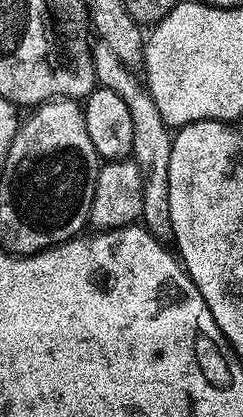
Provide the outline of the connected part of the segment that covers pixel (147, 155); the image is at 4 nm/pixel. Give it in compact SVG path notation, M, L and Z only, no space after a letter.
M97 41L96 47L90 53L90 70L99 85L110 88L110 92L118 92L130 111L130 121L134 127L134 144L131 159L138 164L144 177L144 191L142 192L142 225L155 238L168 240L172 238L170 224L170 148L174 137L173 131L162 120L162 112L158 112L158 104L154 104L152 93L148 91L143 81L136 79L137 71L123 63L106 46Z

